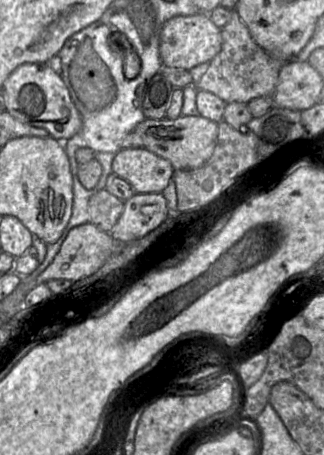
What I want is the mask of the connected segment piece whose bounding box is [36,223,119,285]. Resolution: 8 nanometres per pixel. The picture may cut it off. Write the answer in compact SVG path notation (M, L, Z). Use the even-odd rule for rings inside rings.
M85 223L70 230L52 263L36 277L36 285L49 280L66 279L72 283L94 274L118 249L118 242L111 233L105 232L92 223Z

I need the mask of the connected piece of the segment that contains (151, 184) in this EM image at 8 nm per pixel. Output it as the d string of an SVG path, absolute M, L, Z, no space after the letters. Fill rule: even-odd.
M124 148L115 153L112 172L126 180L137 194L162 193L174 175L172 164L146 148Z

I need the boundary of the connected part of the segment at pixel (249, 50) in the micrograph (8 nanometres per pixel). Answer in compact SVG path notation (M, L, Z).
M235 9L232 10L229 22L221 29L221 37L221 50L209 62L209 68L202 78L193 83L195 87L213 93L226 104L248 104L254 98L273 95L284 63L271 56L253 40Z

